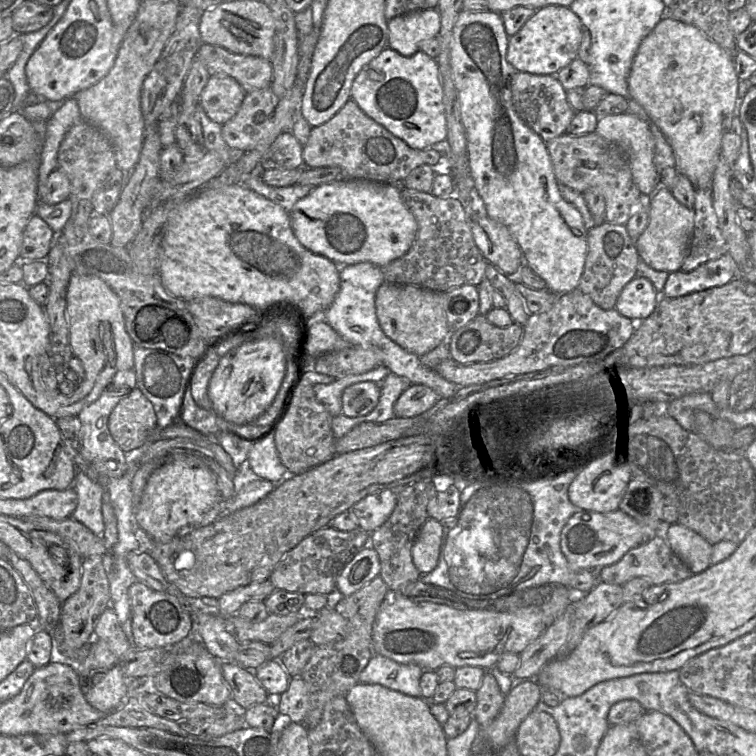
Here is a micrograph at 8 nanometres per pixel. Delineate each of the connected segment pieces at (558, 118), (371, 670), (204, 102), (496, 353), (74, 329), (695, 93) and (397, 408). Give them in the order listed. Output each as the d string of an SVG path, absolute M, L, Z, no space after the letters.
M516 72L511 79L511 92L512 105L517 115L544 142L566 133L576 112L569 105L566 91L555 76Z
M373 654L360 674L364 684L379 684L412 697L422 697L420 678L424 669L417 664L402 664Z
M210 76L200 94L199 105L210 120L223 125L237 113L245 95L245 90L234 78Z
M479 313L449 337L450 358L461 364L493 361L511 353L523 334L523 326L518 323L497 327Z
M72 273L69 283L68 283L68 286L67 286L67 291L66 291L66 314L67 314L67 318L68 318L69 343L71 346L73 356L78 358L81 361L83 368L85 370L85 376L84 376L83 380L81 381L80 385L75 389L75 391L73 392L73 394L71 396L64 396L57 389L56 390L48 390L44 386L42 379L41 379L41 374L40 374L39 376L37 376L37 381L33 381L32 384L28 384L28 385L20 385L20 390L19 390L21 392L21 394L28 401L30 401L34 407L36 407L40 411L44 412L45 414L47 414L48 416L50 416L53 419L59 419L62 417L77 417L77 415L80 413L80 411L82 409L84 409L85 407L87 407L88 405L90 405L91 403L93 403L94 401L96 401L100 397L100 395L102 394L104 389L109 385L113 376L118 371L129 370L129 369L134 368L134 358L133 358L134 344L125 329L124 317L123 317L122 309L120 306L119 298L115 294L115 292L102 279L100 279L99 277L94 276L94 275L78 275L78 274Z
M664 17L654 27L634 56L628 77L629 94L643 107L671 145L678 173L685 175L696 189L712 191L713 174L722 158L723 120L733 114L739 116L739 81L732 55L699 28L670 17Z
M411 384L394 404L394 415L409 418L430 409L440 398L432 388L422 384Z

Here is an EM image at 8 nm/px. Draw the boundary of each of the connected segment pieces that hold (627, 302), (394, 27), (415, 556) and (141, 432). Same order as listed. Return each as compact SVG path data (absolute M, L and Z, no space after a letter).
M635 276L622 289L615 309L637 325L652 314L660 296L648 278Z
M425 9L396 16L388 21L388 46L409 57L420 50L420 43L437 37L440 31L438 9Z
M429 518L420 528L412 546L412 560L421 575L433 571L439 561L443 543L443 527Z
M135 387L113 408L108 429L124 453L144 444L158 430L155 410L140 389Z

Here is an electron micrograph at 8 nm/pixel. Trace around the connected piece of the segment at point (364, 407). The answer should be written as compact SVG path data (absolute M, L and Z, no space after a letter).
M363 381L348 386L342 394L342 414L353 418L369 414L378 404L380 386Z

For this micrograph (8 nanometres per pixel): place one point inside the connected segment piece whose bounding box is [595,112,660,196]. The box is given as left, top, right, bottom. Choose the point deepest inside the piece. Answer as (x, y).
(633, 135)

